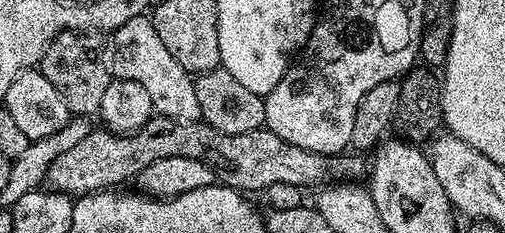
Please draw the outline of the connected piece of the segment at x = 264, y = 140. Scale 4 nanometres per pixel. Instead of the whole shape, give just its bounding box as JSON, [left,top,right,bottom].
[44,115,369,197]

